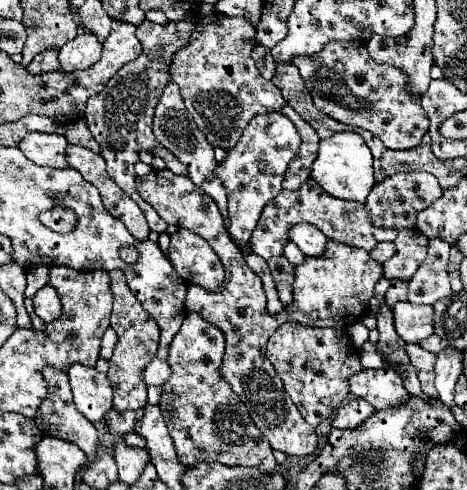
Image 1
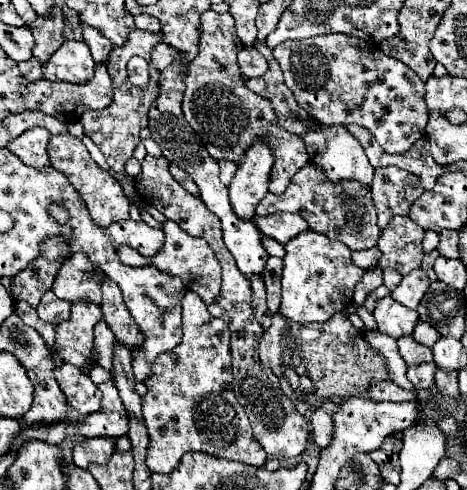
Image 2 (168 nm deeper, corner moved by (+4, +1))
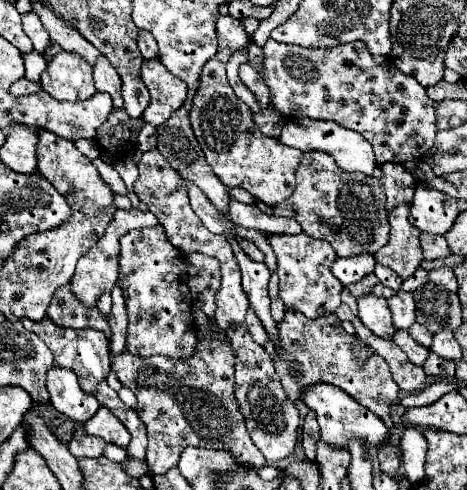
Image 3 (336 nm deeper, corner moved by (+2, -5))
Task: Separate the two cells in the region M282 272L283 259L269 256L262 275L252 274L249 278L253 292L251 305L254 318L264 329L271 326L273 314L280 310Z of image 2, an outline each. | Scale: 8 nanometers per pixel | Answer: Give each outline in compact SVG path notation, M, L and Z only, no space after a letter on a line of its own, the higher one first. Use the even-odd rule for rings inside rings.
M269 256L262 278L264 279L267 293L267 306L272 314L279 313L281 306L281 276L283 272L283 259Z
M252 274L250 276L252 287L252 311L256 321L260 323L264 329L268 329L272 323L272 312L267 306L267 293L264 279L260 274Z

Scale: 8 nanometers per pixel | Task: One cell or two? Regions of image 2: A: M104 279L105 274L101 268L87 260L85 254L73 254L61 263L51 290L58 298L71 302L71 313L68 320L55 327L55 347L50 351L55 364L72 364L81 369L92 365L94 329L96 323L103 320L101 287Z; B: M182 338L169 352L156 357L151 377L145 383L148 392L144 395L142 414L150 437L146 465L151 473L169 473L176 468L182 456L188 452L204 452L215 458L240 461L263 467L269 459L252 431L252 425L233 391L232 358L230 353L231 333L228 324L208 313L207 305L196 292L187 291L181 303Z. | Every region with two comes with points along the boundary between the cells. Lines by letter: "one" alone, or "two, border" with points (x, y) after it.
A: two, border (71, 302), (76, 298), (86, 298), (100, 304)
B: one

